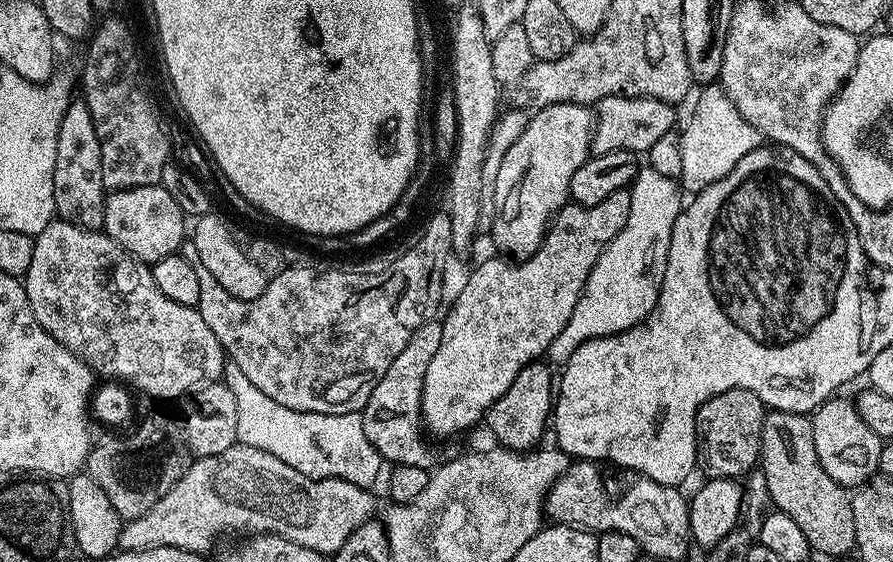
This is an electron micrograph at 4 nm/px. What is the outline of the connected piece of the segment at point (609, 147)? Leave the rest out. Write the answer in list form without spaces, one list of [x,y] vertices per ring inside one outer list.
[[[607,96],[602,98],[594,108],[591,155],[601,156],[621,150],[637,154],[647,153],[648,148],[654,146],[654,142],[658,142],[658,138],[662,138],[662,134],[673,131],[674,125],[672,123],[676,120],[676,111],[677,109],[673,105],[649,96]]]

